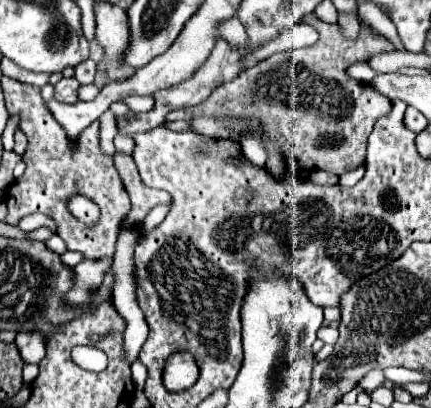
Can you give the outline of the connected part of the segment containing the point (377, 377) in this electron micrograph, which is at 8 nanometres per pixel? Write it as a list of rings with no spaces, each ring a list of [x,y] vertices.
[[[371,371],[365,375],[365,379],[361,379],[359,387],[363,387],[365,391],[371,391],[371,389],[377,389],[383,381],[383,373],[381,371]]]

